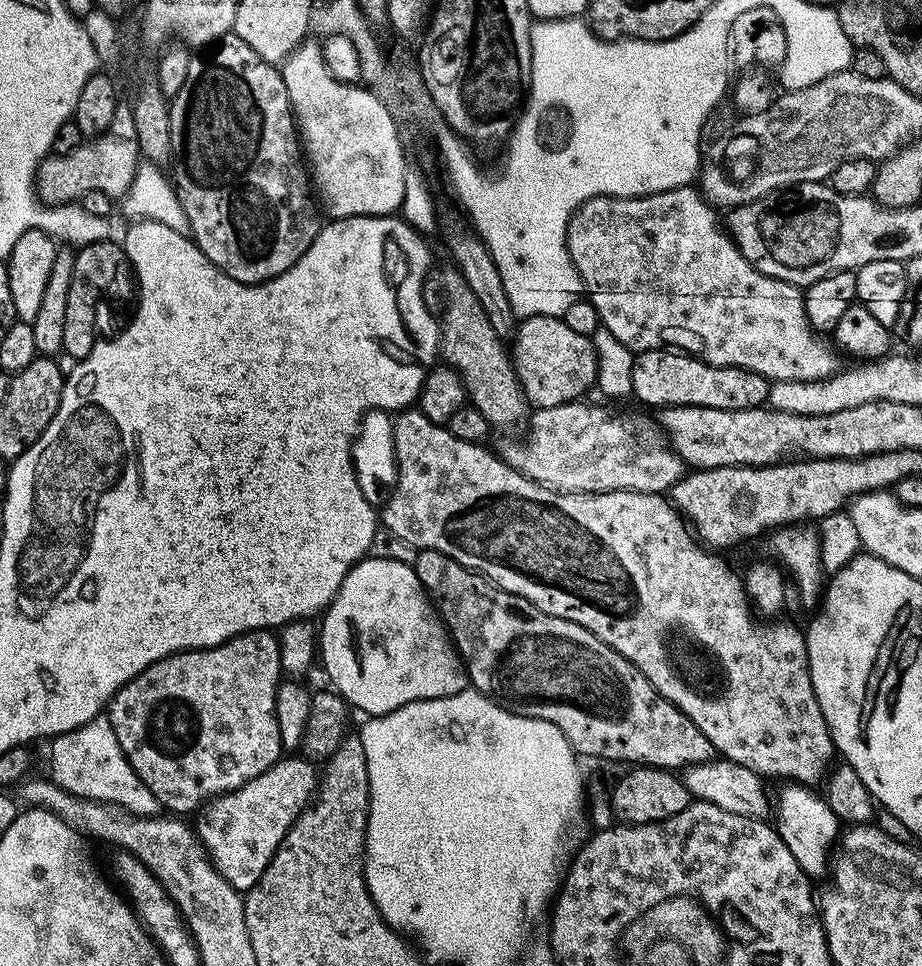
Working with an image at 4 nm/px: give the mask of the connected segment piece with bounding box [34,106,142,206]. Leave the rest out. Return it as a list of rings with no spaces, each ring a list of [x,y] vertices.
[[[120,106],[105,132],[85,139],[69,152],[49,154],[36,171],[34,184],[39,188],[37,191],[41,201],[49,206],[83,201],[88,192],[104,192],[113,198],[123,198],[128,195],[141,163],[136,117],[129,109],[127,112],[124,106]]]

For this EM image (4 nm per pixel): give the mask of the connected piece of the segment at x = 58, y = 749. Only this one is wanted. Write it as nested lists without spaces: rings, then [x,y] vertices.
[[[101,714],[86,722],[80,728],[72,732],[64,732],[61,736],[55,737],[52,744],[52,773],[50,779],[53,784],[58,785],[62,790],[81,796],[87,800],[97,800],[99,804],[114,804],[117,808],[124,809],[131,816],[159,816],[162,812],[162,805],[154,794],[138,778],[138,774],[130,766],[128,755],[118,746],[118,738],[110,726],[107,715]]]

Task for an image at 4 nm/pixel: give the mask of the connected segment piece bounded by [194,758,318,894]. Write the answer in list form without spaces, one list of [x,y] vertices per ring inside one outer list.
[[[307,758],[277,760],[270,770],[232,792],[226,792],[205,803],[194,820],[194,831],[216,872],[230,882],[236,891],[247,894],[262,878],[270,858],[282,838],[294,826],[304,809],[311,805],[318,787],[318,768]]]

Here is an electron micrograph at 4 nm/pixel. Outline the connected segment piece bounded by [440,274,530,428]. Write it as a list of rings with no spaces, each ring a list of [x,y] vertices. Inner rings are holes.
[[[455,274],[448,280],[448,309],[442,315],[442,335],[440,338],[440,352],[449,365],[455,368],[464,378],[464,387],[468,390],[470,404],[473,404],[486,419],[492,424],[501,424],[508,428],[529,415],[530,405],[524,396],[524,388],[516,376],[516,367],[512,364],[512,358],[505,341],[496,333],[492,325],[492,319],[486,314],[484,305],[481,304],[475,292],[472,291],[468,281],[463,275]]]

